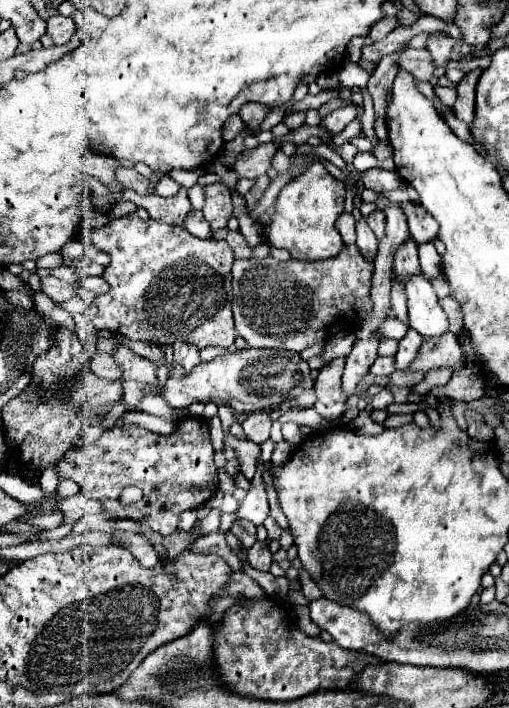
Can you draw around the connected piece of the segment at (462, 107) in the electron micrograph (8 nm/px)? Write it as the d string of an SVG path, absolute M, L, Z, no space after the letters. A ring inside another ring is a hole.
M481 68L471 70L459 84L457 84L457 102L453 106L453 114L457 120L471 124L475 118L475 84L481 76Z

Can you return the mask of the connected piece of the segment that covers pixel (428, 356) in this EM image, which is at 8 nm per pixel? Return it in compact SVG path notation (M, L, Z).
M445 334L443 338L435 338L435 342L423 340L417 358L409 366L409 370L421 372L429 372L433 368L449 368L451 374L465 368L465 358L455 334Z

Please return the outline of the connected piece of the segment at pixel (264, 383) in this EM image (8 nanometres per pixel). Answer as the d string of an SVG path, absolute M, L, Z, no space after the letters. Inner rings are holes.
M245 348L245 350L235 350L231 354L219 356L211 362L203 362L199 364L199 368L195 368L187 376L183 374L181 366L173 364L173 372L171 372L171 378L167 380L165 392L161 392L159 388L153 388L153 390L147 390L147 394L161 394L165 402L173 408L187 408L193 402L201 402L201 404L213 402L217 406L229 406L237 414L251 414L255 410L279 406L281 398L287 400L289 394L297 396L299 392L311 390L311 388L313 388L311 368L297 352ZM291 372L295 372L293 378L291 378Z

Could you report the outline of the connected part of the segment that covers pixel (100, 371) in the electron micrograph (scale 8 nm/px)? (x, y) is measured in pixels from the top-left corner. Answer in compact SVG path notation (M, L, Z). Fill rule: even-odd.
M95 352L93 354L93 360L91 360L91 370L99 376L99 378L105 378L105 380L119 380L121 378L121 370L123 366L111 356L111 354L105 354L105 352Z

